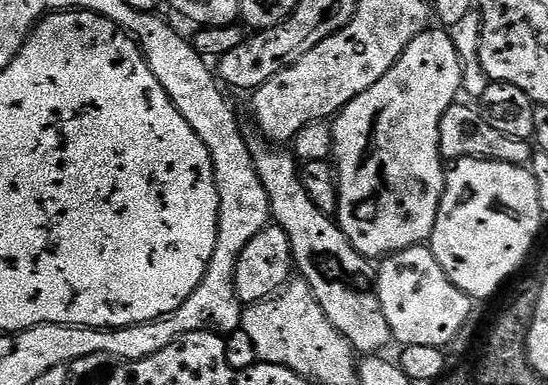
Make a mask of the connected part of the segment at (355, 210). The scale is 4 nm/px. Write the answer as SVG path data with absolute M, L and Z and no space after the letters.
M427 29L419 36L415 36L415 40L411 40L411 44L407 44L403 56L399 56L397 63L393 65L380 80L375 84L371 84L371 88L367 88L367 92L355 96L355 100L347 103L347 105L341 109L341 113L332 119L333 152L331 158L335 163L335 181L337 183L337 213L335 215L335 221L347 236L349 243L353 245L364 258L380 260L384 258L386 254L393 254L397 250L402 250L408 246L420 246L428 243L430 239L432 239L435 220L439 212L439 204L445 191L445 172L447 169L446 163L441 156L441 121L447 112L447 108L458 101L457 93L459 95L462 93L463 77L461 78L461 73L463 73L461 57L453 43L452 33L450 33L448 29Z

